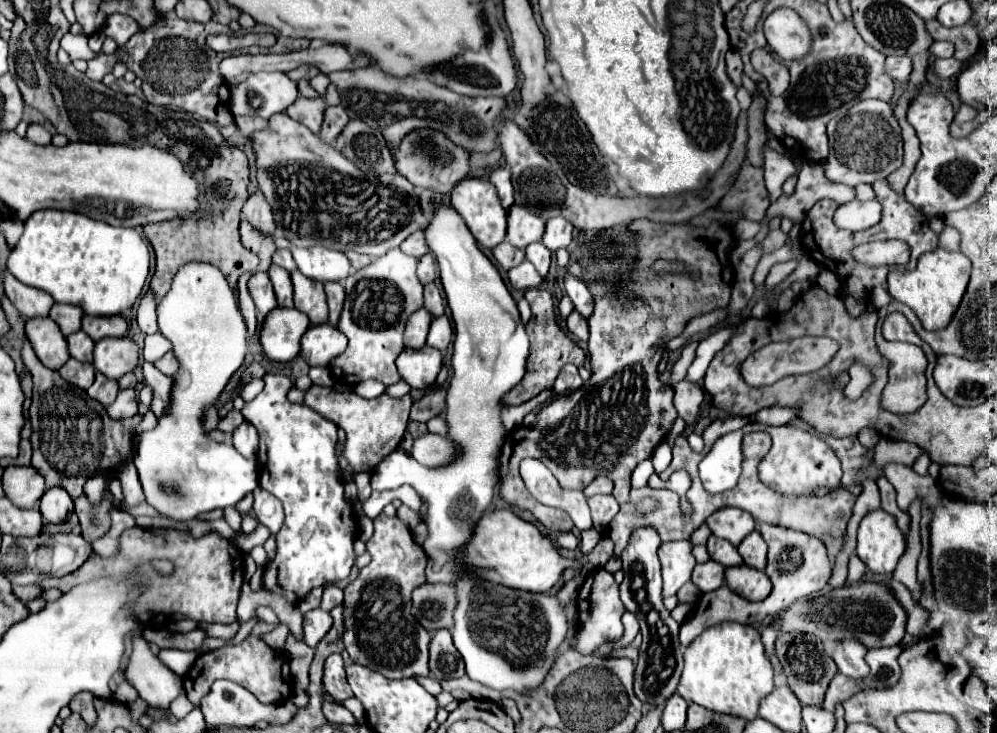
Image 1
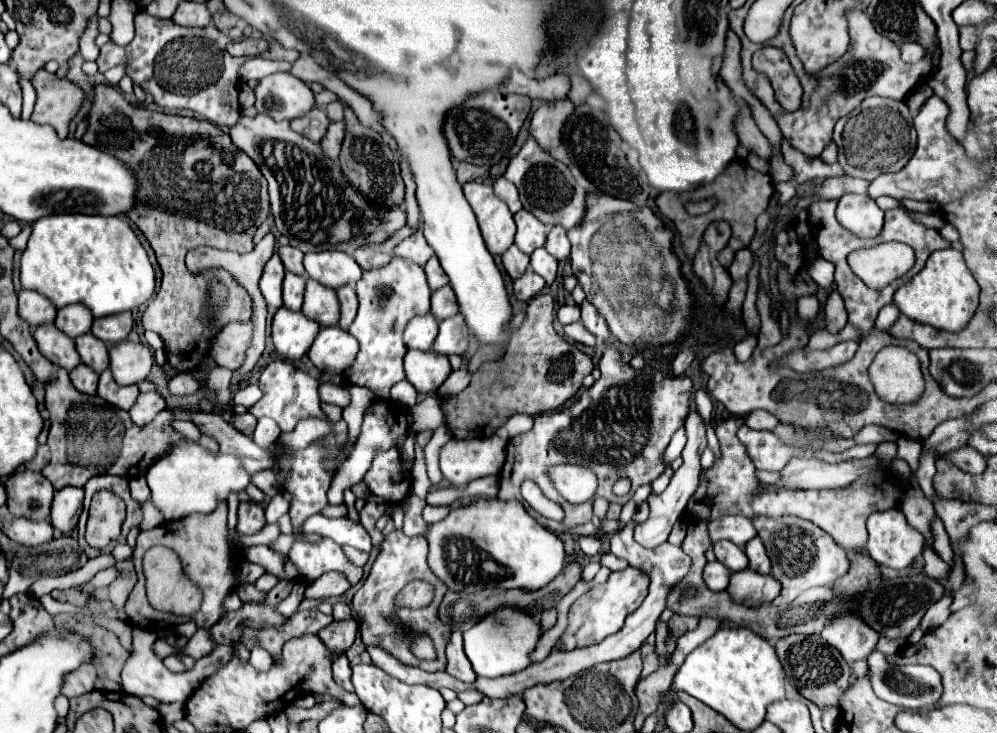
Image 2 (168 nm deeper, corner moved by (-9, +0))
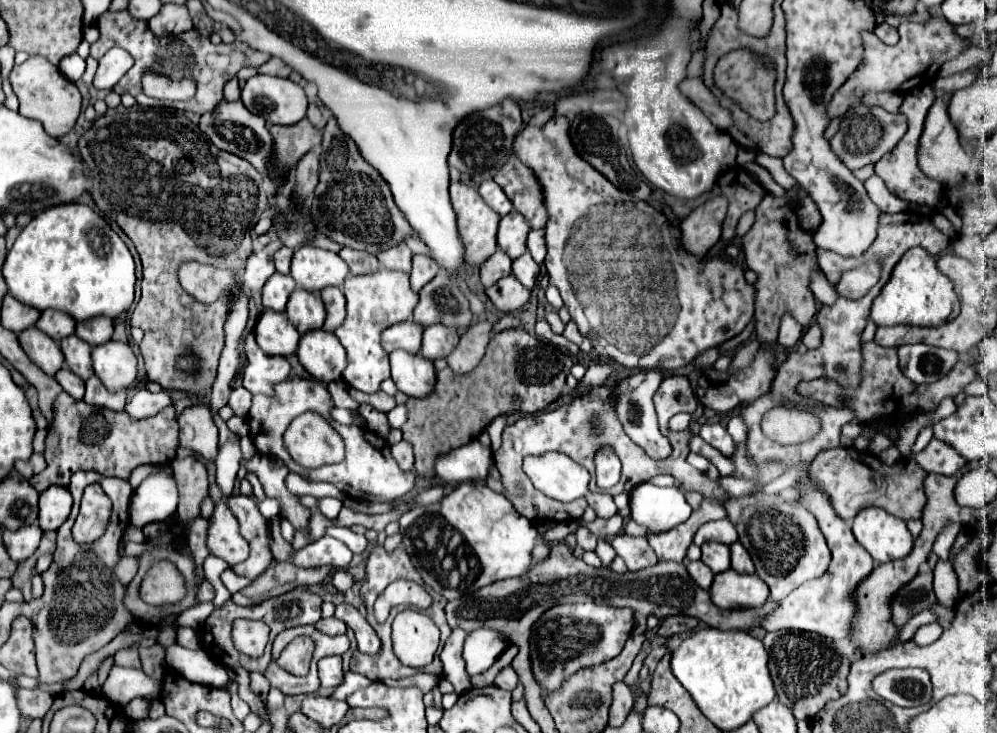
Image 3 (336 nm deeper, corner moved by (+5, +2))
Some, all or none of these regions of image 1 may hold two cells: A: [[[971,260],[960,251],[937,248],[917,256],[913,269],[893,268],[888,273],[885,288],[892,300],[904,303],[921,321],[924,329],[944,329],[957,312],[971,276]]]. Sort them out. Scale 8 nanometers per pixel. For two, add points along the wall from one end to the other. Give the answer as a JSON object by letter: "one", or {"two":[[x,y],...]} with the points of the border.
{"A":"one"}

